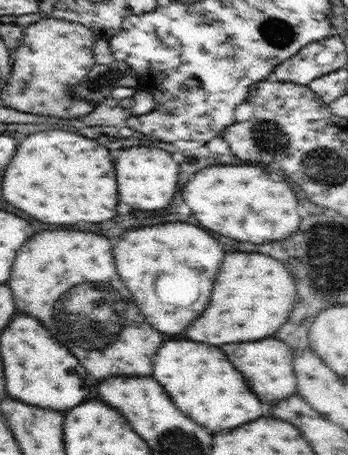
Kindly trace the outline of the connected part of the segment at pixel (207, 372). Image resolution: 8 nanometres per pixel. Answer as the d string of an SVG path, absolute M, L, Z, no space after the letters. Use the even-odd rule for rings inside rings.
M166 341L154 359L152 377L168 391L174 405L210 433L234 429L262 415L260 399L250 391L244 377L232 369L218 347L194 341Z

